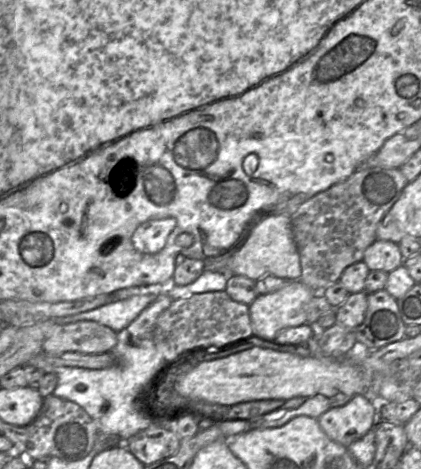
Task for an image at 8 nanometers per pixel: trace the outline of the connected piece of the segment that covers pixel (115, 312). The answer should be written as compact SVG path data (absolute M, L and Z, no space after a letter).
M133 295L116 300L98 308L74 315L54 318L55 324L68 324L77 321L89 320L105 325L119 332L127 327L158 295Z

